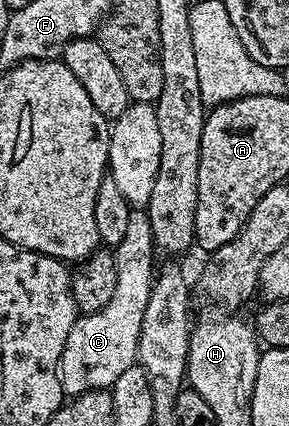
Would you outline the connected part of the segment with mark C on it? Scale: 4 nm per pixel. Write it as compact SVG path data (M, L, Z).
M135 211L128 222L124 239L114 252L116 290L112 293L112 302L108 302L104 310L79 315L68 334L68 342L64 342L62 361L58 363L58 376L67 397L113 389L116 378L120 378L124 370L135 367L141 322L144 321L144 310L148 307L156 275L154 255L156 249L147 213Z

